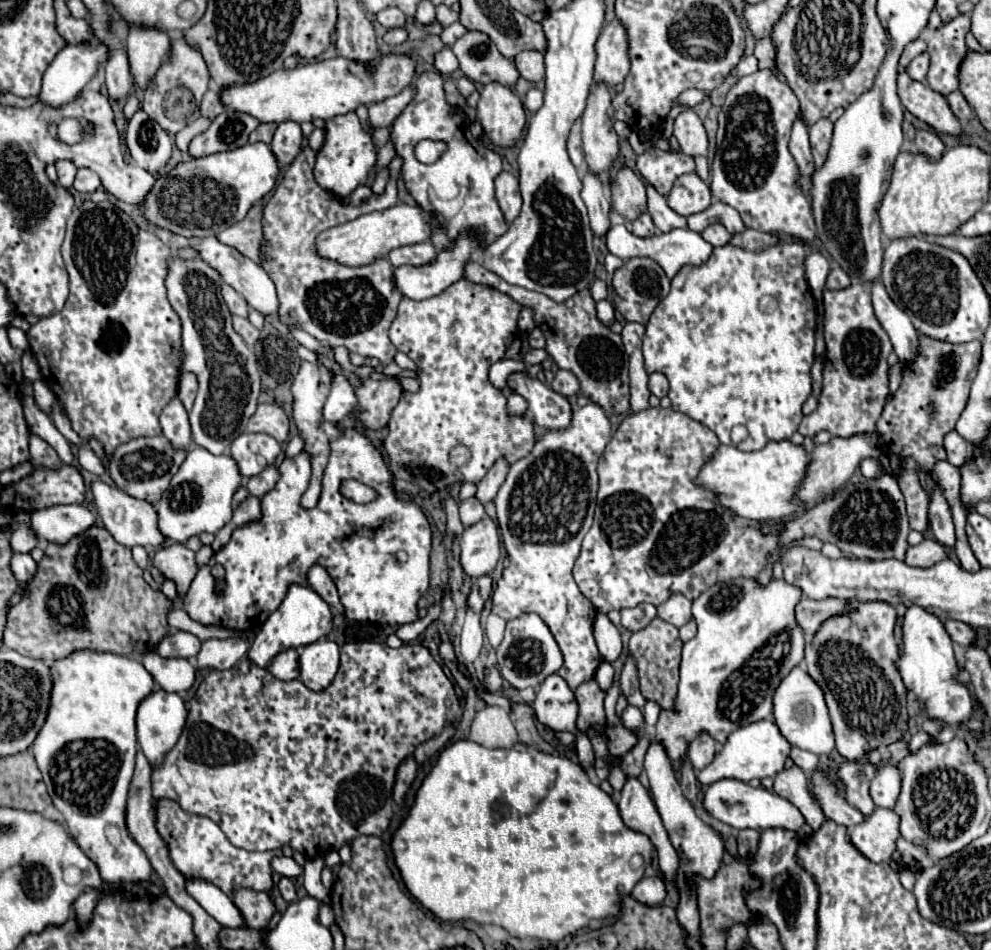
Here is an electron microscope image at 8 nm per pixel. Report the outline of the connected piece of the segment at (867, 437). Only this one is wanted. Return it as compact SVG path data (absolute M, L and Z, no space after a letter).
M875 432L873 434L857 434L851 438L835 436L829 444L817 446L811 452L811 462L807 466L803 482L799 484L799 488L795 492L795 500L799 504L803 504L803 510L811 510L811 506L815 506L819 500L827 498L835 490L839 490L839 486L851 478L851 474L855 472L859 462L867 456L879 456L879 438Z

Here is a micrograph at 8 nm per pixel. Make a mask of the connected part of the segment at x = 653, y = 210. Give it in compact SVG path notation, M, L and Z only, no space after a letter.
M647 186L647 206L655 226L661 232L671 232L673 228L687 228L687 218L673 212L667 206L667 198L661 196L653 186Z

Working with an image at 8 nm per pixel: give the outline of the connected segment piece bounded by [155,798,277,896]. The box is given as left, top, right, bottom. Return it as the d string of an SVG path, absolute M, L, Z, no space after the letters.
M161 798L157 800L157 832L163 838L171 862L185 878L201 878L217 888L221 888L227 896L235 890L249 888L255 892L265 892L271 896L273 892L273 870L271 860L277 856L275 850L269 852L247 852L243 848L233 846L223 830L207 816L187 814L173 800Z

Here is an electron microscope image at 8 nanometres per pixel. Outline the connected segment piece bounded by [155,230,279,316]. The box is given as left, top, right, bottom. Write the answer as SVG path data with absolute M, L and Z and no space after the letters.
M155 230L155 232L157 232L157 236L159 236L171 250L183 248L183 246L193 246L193 248L197 248L199 254L201 254L201 258L203 258L207 264L211 264L211 266L221 274L223 282L227 282L229 286L233 286L233 288L249 302L251 308L259 310L259 312L265 314L265 316L271 316L271 314L277 314L277 312L279 312L279 298L277 298L275 284L271 282L269 274L267 274L259 264L255 264L253 260L249 260L249 258L245 258L241 252L237 252L235 248L229 248L229 246L221 244L221 242L219 242L217 238L213 238L213 236L211 236L211 238L183 238L183 236L175 236L175 234L167 232L167 230Z

